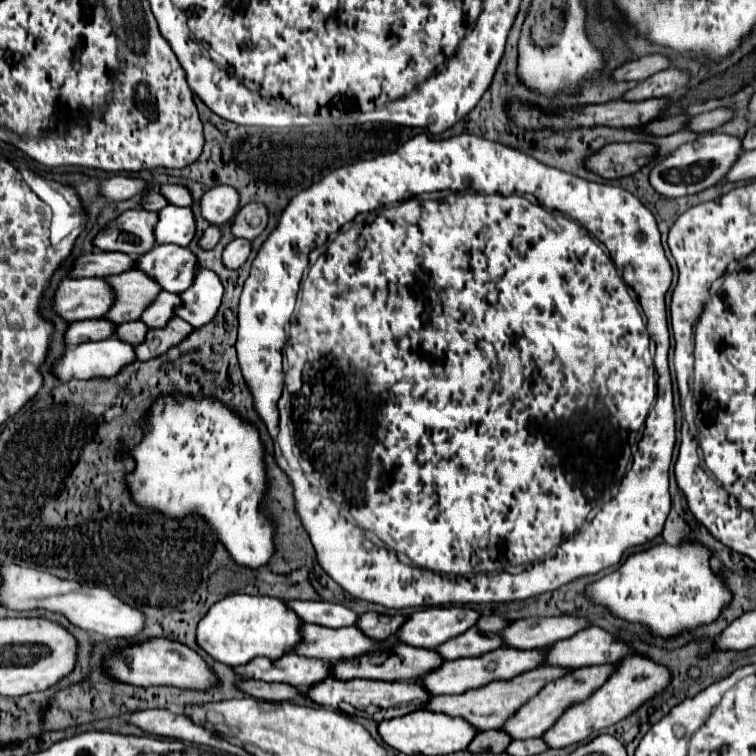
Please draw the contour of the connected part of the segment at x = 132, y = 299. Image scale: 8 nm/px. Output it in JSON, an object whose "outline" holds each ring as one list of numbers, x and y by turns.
{"outline":[[127,270,123,274,113,274,105,278,107,284,113,290,113,304,103,316,103,320,113,324,123,324,131,320,139,320,139,314,159,294,159,286,151,282,151,278,145,278,145,274,139,274,139,270]]}

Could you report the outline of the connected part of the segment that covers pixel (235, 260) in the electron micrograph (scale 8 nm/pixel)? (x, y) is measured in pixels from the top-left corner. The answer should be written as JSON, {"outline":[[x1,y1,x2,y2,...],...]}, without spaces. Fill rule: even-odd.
{"outline":[[231,240,223,250,223,266,227,270,237,270,249,256,251,242,247,240]]}

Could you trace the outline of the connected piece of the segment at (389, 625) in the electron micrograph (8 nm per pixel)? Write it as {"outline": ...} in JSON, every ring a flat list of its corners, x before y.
{"outline":[[365,612,359,616,359,620,355,622,355,626,371,640,375,642,383,642,387,638,391,638,399,626,405,622,405,616,401,614,377,614,377,612]]}

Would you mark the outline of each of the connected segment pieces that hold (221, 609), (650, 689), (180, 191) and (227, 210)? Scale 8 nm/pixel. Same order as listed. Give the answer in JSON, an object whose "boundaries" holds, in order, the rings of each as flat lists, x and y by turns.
{"boundaries":[[[233,594,231,598,223,598,201,618,197,626,197,644,213,660,227,666,247,664,255,656,265,656,271,660,281,658,299,642,301,624,297,614,291,614,291,610,285,608,285,602,279,598,247,594]],[[627,656,627,658,619,660,619,664,615,664,615,672,607,678,607,682,603,686,599,686,595,690,595,694,591,694,583,702,569,706,541,738,547,744,547,748,563,748,569,744,583,742,593,732,607,728,611,724,617,724,631,712,635,712,645,700,649,700,657,692,661,692,667,686,667,682,669,682,669,672,665,666,659,666,641,656]],[[165,184,161,186,161,196,173,206,189,206,191,204,191,194,187,194,185,186,175,186,175,184]],[[215,186,201,196,201,216,209,224,225,224,239,210,239,196,231,186]]]}

